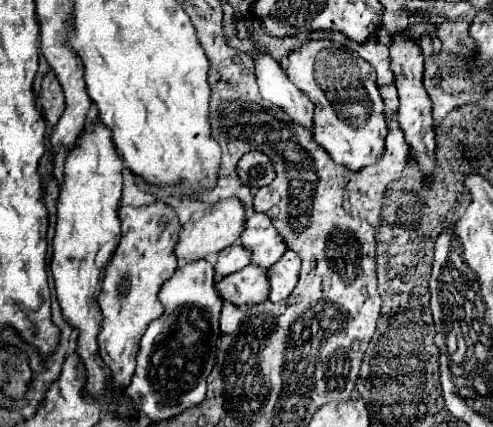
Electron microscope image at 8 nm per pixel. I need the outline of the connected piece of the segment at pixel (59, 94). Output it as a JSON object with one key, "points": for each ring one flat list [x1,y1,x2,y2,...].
{"points":[[49,71,43,77,43,89,41,89,41,97,39,97,39,105,43,109,43,115,47,119,49,125,55,125,57,119,61,117,63,109,65,109,65,99,63,99,63,91,59,81,55,79,55,73]]}

